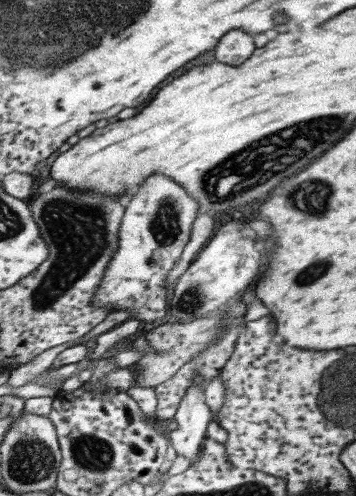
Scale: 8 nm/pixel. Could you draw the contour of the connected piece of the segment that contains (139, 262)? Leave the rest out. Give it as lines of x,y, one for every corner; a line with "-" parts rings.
152,176
144,188
126,204
119,230
119,250
107,268
95,294
98,307
112,307
115,312
128,311
142,323
162,320
168,314
166,280
191,238
198,216
198,202
176,182
166,176

